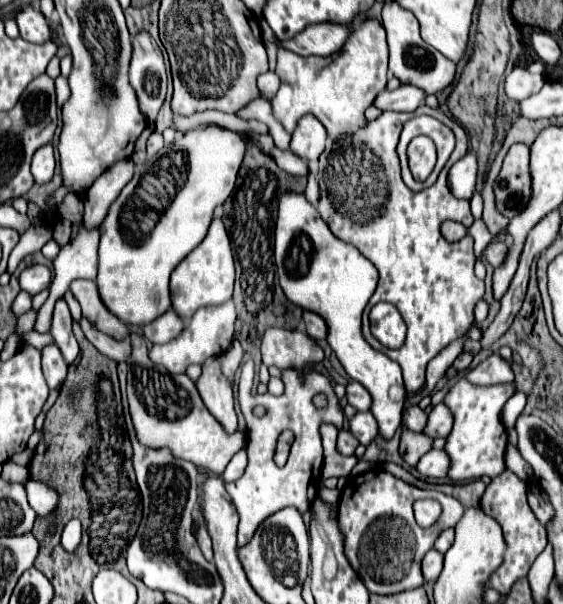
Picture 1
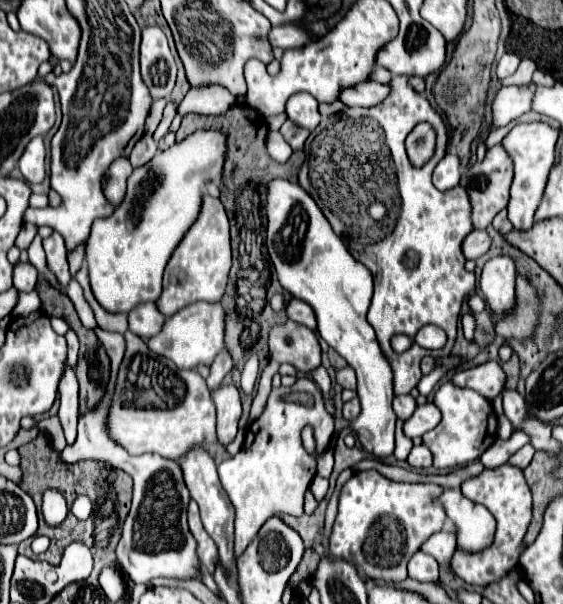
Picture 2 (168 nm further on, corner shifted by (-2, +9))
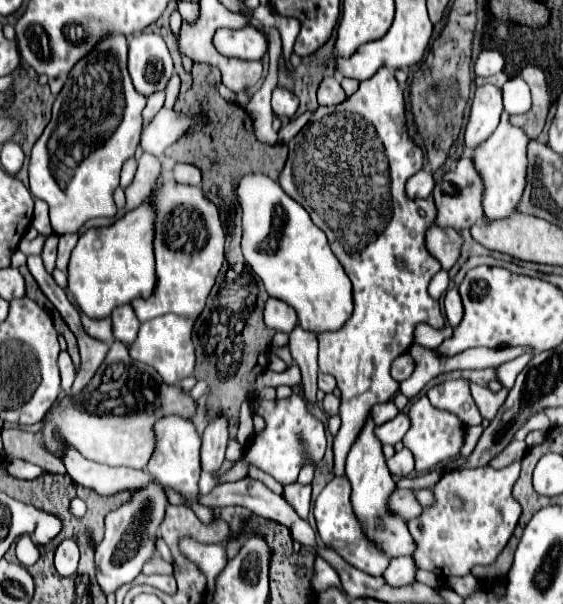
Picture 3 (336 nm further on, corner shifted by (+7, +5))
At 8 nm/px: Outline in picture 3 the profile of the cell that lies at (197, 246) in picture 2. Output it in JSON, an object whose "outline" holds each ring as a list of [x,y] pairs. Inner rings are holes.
{"outline":[[[163,180],[151,194],[151,204],[155,210],[153,248],[157,262],[157,284],[147,300],[137,298],[131,306],[139,322],[147,322],[163,314],[197,318],[205,308],[207,296],[223,264],[225,228],[219,218],[219,210],[201,192],[201,188],[177,184],[175,180]]]}

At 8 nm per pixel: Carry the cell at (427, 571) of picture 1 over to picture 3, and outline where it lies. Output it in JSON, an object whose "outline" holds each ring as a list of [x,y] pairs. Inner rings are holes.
{"outline":[[[409,556],[391,558],[387,570],[383,572],[383,580],[389,586],[407,586],[415,582],[415,562]]]}

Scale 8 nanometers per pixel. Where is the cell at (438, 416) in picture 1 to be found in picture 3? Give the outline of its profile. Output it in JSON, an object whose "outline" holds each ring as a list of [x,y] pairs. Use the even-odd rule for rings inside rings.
{"outline":[[[397,414],[393,420],[389,420],[387,424],[381,424],[375,428],[375,436],[381,440],[381,444],[391,444],[395,446],[397,442],[401,442],[403,434],[409,430],[409,418],[407,414]]]}

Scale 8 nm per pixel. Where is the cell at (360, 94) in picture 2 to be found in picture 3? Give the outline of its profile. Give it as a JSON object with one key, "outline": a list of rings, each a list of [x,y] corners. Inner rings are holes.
{"outline":[[[325,76],[317,88],[317,100],[321,106],[335,106],[343,102],[347,96],[335,76]]]}

